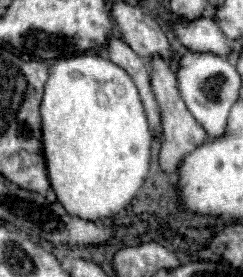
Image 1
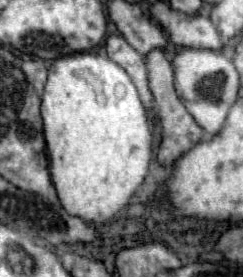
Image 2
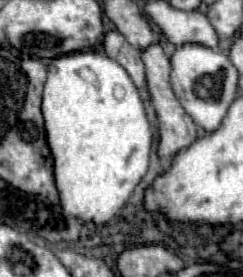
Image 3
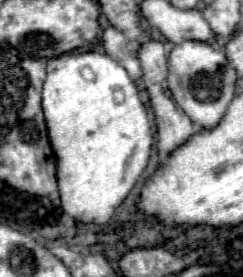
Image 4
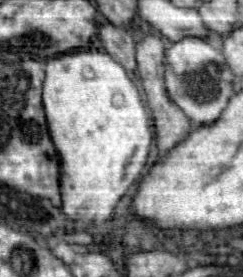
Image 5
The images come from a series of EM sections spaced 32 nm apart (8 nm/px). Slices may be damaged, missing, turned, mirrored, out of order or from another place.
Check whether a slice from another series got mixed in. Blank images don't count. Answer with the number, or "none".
none

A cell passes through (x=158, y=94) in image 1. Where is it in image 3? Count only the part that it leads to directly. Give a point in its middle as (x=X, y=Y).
(x=177, y=130)

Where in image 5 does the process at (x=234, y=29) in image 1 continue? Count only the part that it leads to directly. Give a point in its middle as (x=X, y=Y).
(x=220, y=15)

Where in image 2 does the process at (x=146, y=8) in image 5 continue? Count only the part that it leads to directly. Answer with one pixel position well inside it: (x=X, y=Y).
(x=195, y=31)

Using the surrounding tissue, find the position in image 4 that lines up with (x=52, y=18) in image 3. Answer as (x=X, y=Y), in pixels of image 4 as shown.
(x=52, y=18)

